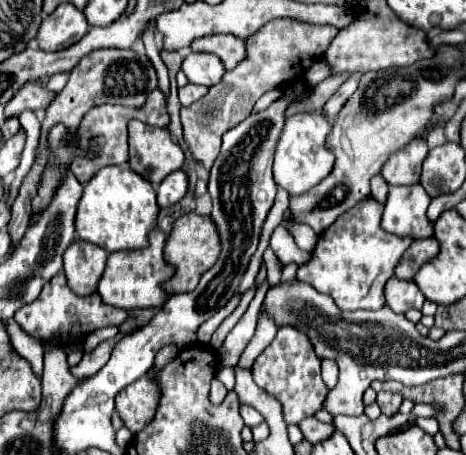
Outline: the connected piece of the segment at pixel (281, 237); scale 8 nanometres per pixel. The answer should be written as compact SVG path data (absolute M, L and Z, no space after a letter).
M276 227L274 233L270 235L270 247L274 249L276 257L282 261L282 263L290 263L290 261L296 261L298 265L306 263L310 259L310 253L306 251L300 251L298 245L294 243L294 237L284 229L284 227Z

